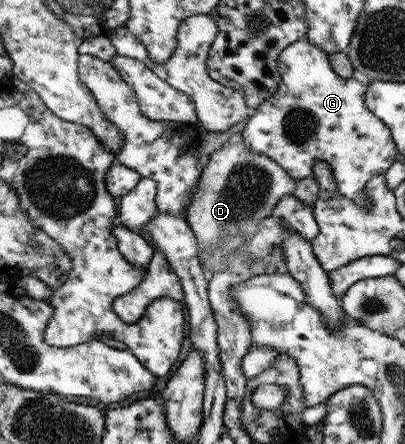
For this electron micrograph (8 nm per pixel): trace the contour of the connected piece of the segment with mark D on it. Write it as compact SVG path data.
M244 140L226 142L221 150L209 156L185 217L196 236L201 262L209 257L209 253L219 249L223 241L226 245L238 235L250 237L259 233L262 222L270 217L281 199L295 193L295 179L288 171L270 156L253 150Z

